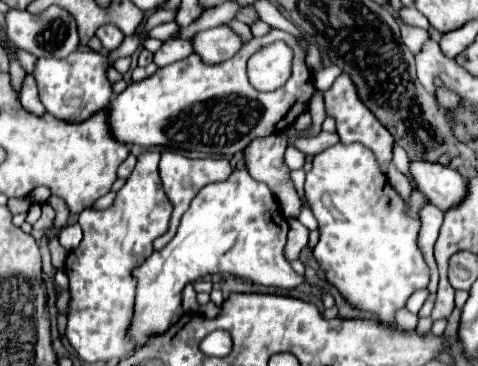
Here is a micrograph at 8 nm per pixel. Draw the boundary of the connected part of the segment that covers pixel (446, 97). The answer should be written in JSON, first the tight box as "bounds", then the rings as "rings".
{"bounds":[437,84,459,108],"rings":[[[437,84],[437,86],[439,86],[437,96],[439,96],[441,104],[443,104],[445,108],[455,108],[455,106],[459,104],[459,96],[453,96],[453,92],[449,92],[449,90],[447,90],[447,88],[443,88],[441,84]]]}

